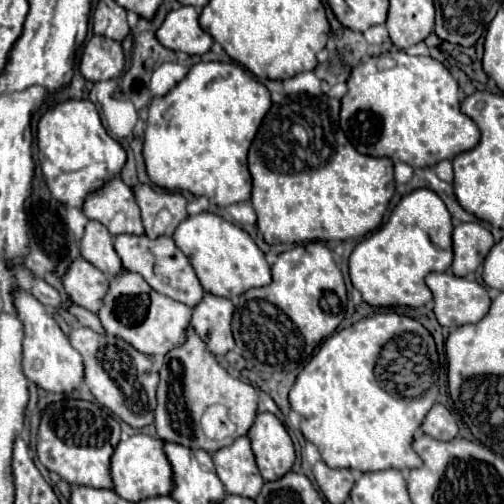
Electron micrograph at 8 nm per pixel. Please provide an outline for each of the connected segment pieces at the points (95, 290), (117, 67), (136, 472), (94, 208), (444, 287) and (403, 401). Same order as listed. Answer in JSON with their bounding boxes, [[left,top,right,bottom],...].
[[63,259,109,313],[79,37,125,81],[111,435,173,503],[83,177,143,235],[425,273,489,327],[289,310,439,473]]

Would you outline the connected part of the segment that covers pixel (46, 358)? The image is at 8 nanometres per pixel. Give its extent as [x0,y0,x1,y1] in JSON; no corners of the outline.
[15,291,83,393]

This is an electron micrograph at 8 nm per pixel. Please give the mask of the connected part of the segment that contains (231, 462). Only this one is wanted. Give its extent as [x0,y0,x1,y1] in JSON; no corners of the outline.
[211,437,263,499]

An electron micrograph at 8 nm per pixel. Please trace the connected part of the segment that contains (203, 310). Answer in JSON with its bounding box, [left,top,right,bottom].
[193,293,235,357]

